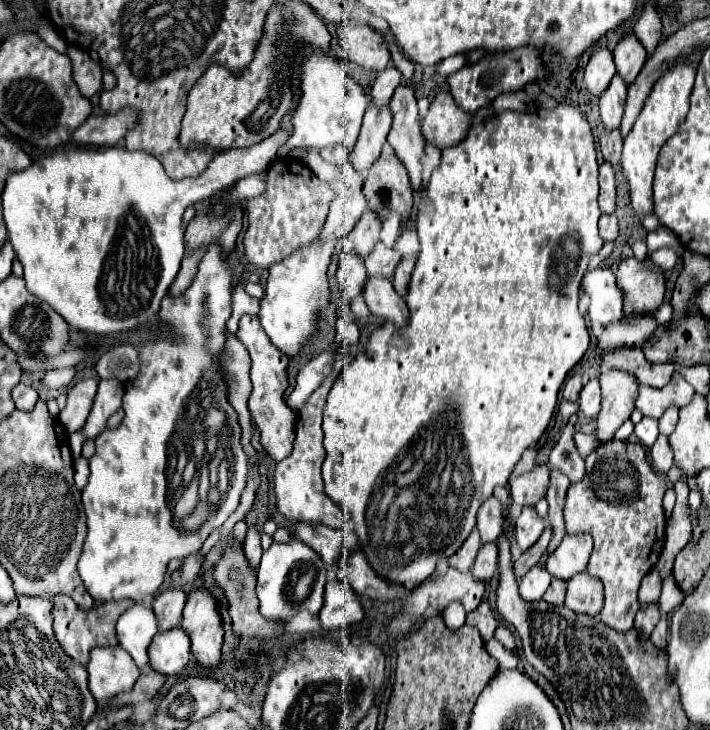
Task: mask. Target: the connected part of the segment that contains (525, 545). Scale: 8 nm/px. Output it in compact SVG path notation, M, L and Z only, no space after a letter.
M534 506L522 508L522 512L516 520L516 526L514 526L514 538L520 546L520 550L526 552L542 536L544 528L546 528L546 522L544 522L544 518L538 516Z

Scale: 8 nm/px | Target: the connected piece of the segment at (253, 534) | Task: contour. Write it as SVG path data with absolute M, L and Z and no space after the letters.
M254 526L248 528L246 542L244 542L244 556L246 556L248 566L252 570L256 570L258 562L260 562L260 556L262 556L262 548L260 548L260 532Z

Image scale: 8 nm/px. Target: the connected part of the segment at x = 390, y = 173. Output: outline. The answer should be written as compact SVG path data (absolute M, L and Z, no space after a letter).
M380 156L364 180L364 196L376 214L398 212L408 218L408 204L412 204L412 188L406 168L396 156Z

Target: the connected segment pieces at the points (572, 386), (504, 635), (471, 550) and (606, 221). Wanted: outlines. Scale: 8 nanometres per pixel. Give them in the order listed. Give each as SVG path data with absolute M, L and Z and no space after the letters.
M572 376L572 378L566 382L566 386L564 386L564 390L562 390L562 396L564 396L564 400L574 402L574 400L578 400L580 390L582 390L582 376Z
M498 626L498 628L496 628L494 638L496 638L496 640L500 640L508 650L512 650L512 648L514 648L514 636L512 636L512 632L510 632L506 626Z
M474 530L474 532L468 536L468 540L462 544L460 552L456 552L456 554L448 560L448 564L450 564L452 568L460 570L460 572L468 572L468 570L472 568L474 560L476 560L478 550L480 550L480 536L478 536L478 530Z
M602 214L600 222L598 222L598 228L600 228L600 236L602 236L604 242L614 242L616 236L618 236L618 218L616 218L616 214Z

